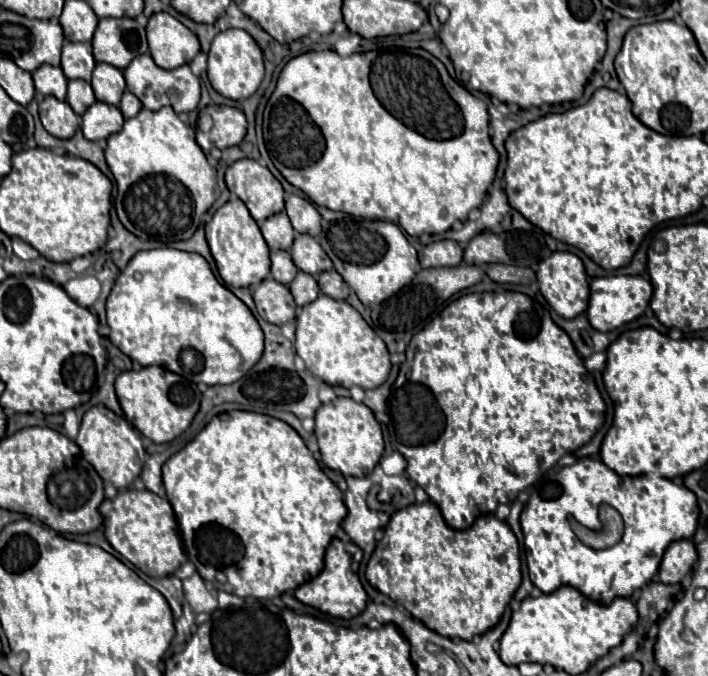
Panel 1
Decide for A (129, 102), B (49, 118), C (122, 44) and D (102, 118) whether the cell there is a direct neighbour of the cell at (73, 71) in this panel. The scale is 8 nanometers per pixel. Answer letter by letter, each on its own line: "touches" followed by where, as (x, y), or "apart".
A: apart
B: apart
C: touches (92, 52)
D: apart

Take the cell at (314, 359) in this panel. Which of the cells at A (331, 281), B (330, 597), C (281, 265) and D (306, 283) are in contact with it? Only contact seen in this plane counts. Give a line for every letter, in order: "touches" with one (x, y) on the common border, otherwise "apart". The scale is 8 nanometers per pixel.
A: touches (332, 297)
B: apart
C: apart
D: touches (310, 301)

